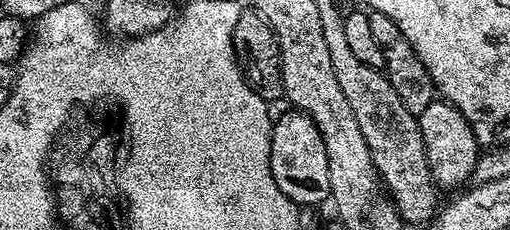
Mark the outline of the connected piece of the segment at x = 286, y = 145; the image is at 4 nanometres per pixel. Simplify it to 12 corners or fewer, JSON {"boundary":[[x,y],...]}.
{"boundary":[[273,120],[270,168],[299,208],[330,199],[328,149],[316,121]]}

